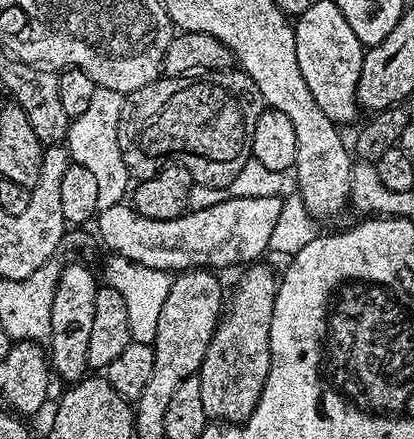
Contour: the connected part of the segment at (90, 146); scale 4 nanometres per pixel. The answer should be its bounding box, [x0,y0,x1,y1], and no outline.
[65,86,131,210]

